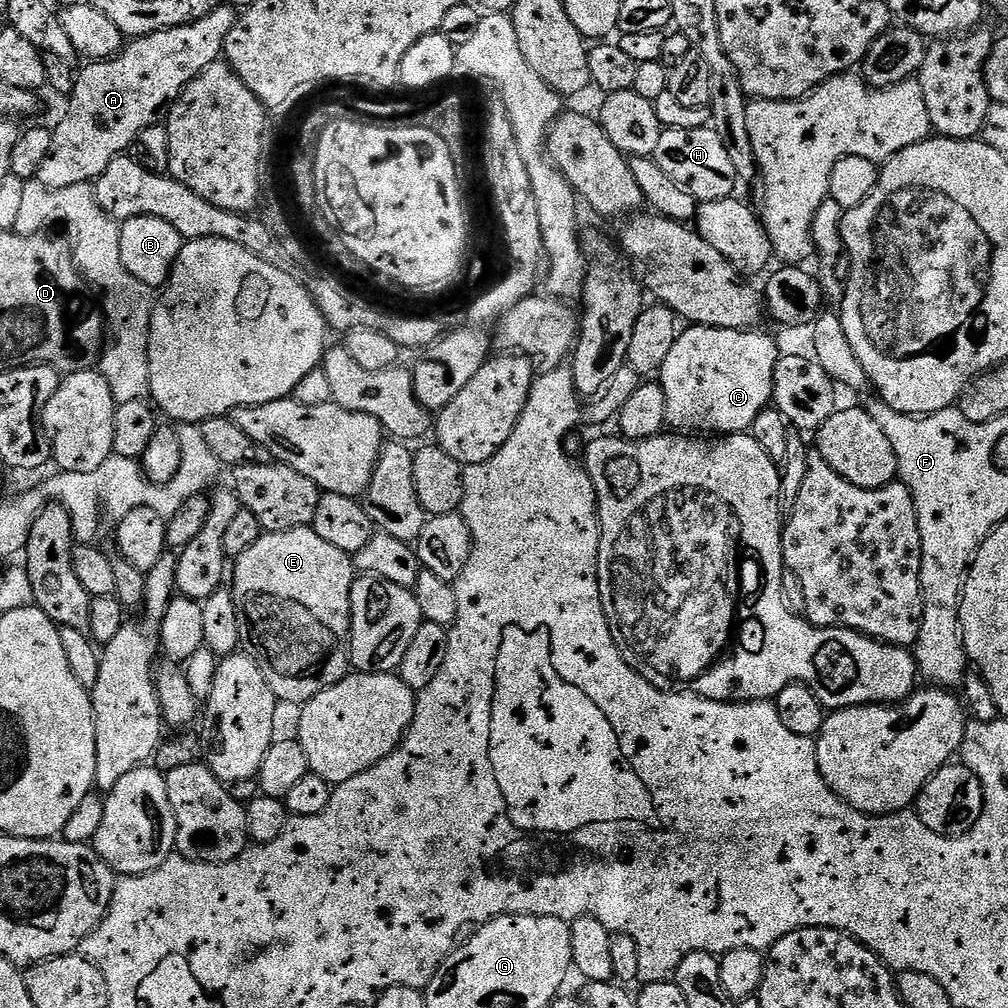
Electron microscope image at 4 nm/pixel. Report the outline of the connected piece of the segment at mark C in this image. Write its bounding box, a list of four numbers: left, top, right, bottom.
[658,326,782,434]

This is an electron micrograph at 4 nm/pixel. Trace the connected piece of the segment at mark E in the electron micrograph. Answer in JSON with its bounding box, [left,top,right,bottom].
[230,526,357,706]

